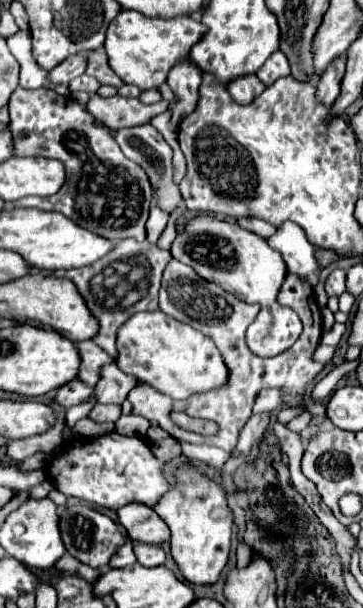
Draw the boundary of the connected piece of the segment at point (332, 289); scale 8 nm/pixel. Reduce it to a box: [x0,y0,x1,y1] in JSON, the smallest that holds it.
[325,269,345,295]

